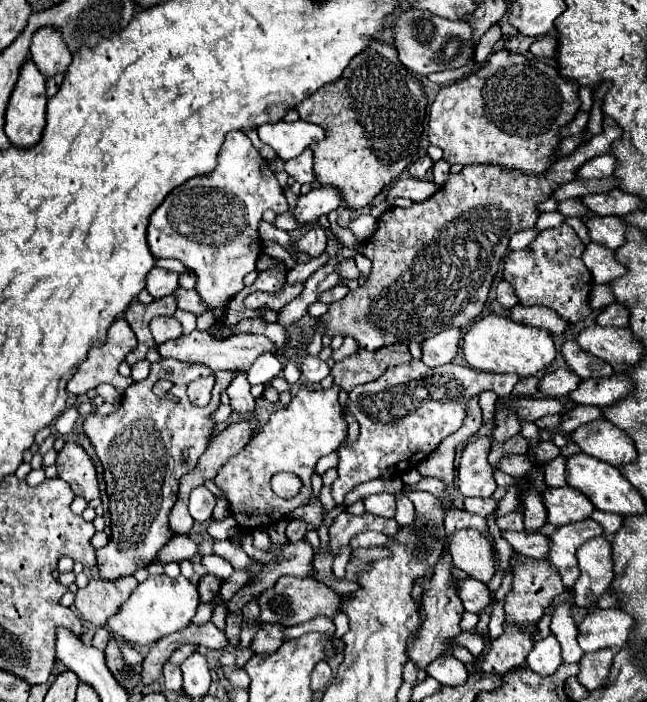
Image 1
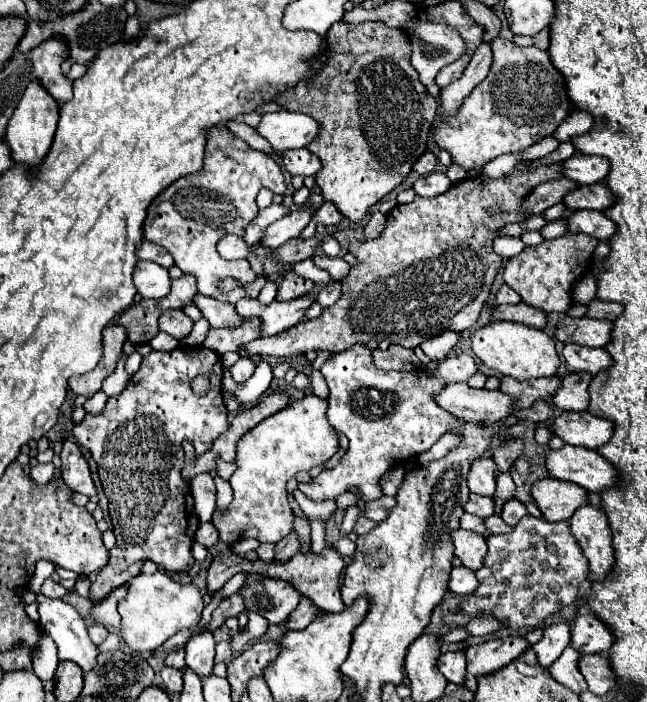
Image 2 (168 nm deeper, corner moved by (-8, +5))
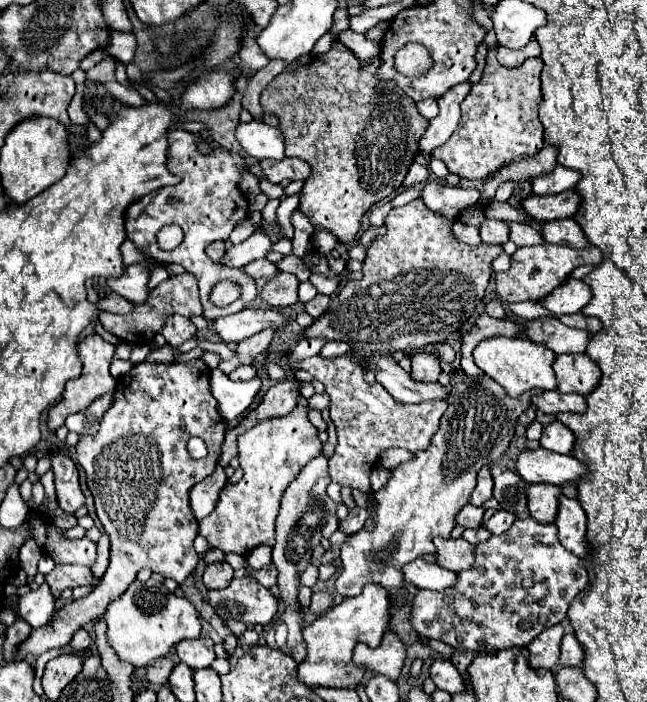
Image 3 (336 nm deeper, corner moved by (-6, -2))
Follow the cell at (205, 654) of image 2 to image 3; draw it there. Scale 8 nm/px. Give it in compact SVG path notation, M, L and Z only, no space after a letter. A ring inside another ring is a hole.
M195 638L195 640L181 640L177 644L179 660L185 662L191 670L209 668L215 660L213 640L211 638Z

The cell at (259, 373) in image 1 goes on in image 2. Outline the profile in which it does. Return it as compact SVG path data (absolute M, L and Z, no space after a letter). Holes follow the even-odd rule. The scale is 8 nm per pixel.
M261 361L257 365L253 377L243 383L233 383L229 369L225 369L223 371L223 391L227 395L231 395L235 401L239 401L241 405L251 405L267 391L271 379L273 379L273 373L271 373L271 365L267 361Z

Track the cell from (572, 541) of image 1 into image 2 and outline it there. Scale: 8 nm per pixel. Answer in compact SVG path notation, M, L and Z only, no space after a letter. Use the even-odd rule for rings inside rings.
M525 515L513 531L487 537L487 547L483 567L475 573L479 579L479 591L475 591L475 595L465 595L459 601L459 609L467 617L493 617L509 629L533 629L559 609L571 605L579 595L581 583L589 577L589 563L581 555L575 537L571 537L567 521L549 523L543 517Z

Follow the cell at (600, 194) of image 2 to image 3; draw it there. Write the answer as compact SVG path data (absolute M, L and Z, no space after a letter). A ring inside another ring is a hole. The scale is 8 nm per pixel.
M569 190L555 196L529 196L521 204L525 212L535 220L549 222L549 220L573 218L581 206L581 196L575 190Z

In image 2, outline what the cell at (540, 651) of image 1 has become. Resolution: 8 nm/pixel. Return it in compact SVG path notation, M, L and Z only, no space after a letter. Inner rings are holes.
M557 623L543 629L543 639L533 645L533 651L537 653L541 667L547 669L555 659L559 659L559 655L569 643L571 643L569 623Z

